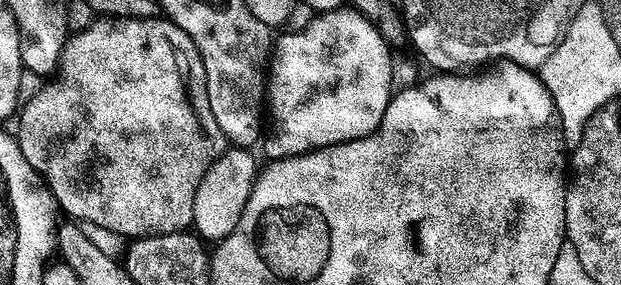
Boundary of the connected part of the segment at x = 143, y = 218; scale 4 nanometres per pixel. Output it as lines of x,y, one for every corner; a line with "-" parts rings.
167,16
154,17
114,17
111,19
97,19
89,29
83,33
72,33
64,42
64,54
60,56
58,72
45,89
40,89
32,98
23,102
19,110
20,133
18,140
24,157
33,165
36,172
44,178
48,189
56,197
56,204
72,217
78,217
81,222
89,221
101,227
109,228
125,239
139,239
141,237
157,237
167,233
183,233
193,224
198,213
198,201
190,201
180,209
178,201
170,201
166,209
160,209
160,195
116,195
116,193
197,193
200,191
202,175
210,171
210,167
224,154
226,142
222,135
222,127
218,127
218,119
214,119
214,111
210,111
210,95
206,91
206,67
202,63
202,55
198,47
194,47
194,39
182,31

